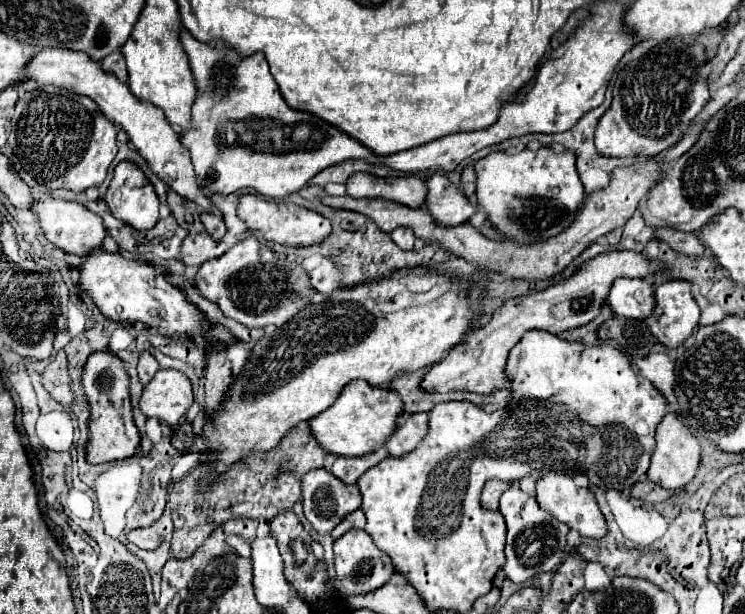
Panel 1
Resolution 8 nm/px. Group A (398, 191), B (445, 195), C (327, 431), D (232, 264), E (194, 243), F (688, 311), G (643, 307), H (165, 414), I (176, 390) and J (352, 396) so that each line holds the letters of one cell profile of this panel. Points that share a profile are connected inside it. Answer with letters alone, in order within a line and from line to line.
A
B
C J
D
E
F
G
H I

